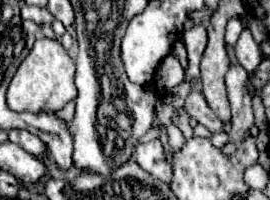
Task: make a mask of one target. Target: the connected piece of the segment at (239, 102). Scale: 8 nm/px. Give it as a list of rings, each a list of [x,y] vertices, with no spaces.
[[[233,65],[225,77],[227,83],[227,93],[231,101],[231,129],[227,131],[229,141],[227,145],[221,147],[221,151],[229,157],[237,151],[237,147],[243,141],[243,135],[251,129],[253,125],[253,109],[251,109],[251,97],[245,87],[247,81],[247,71],[241,65]]]

